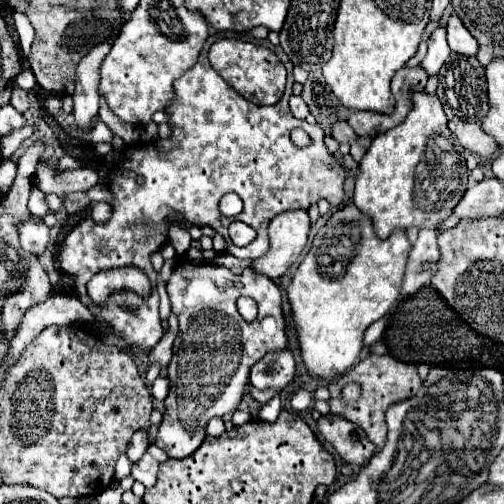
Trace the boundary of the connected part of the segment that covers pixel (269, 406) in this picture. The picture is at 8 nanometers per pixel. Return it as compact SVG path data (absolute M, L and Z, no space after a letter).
M275 396L275 398L271 398L267 404L263 404L263 408L261 408L261 412L259 412L259 418L261 420L271 420L271 422L275 422L277 420L277 416L279 416L279 410L281 410L281 402L279 402L279 396Z

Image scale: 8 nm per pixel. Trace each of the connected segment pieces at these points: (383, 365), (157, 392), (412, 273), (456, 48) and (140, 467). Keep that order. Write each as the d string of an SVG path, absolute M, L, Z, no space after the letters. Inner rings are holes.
M369 354L365 360L361 360L355 368L351 368L345 376L333 380L329 384L329 392L331 392L331 414L339 414L351 422L355 422L357 426L361 426L361 430L365 430L367 438L371 438L371 442L381 448L383 442L387 440L387 424L385 424L385 412L389 406L393 406L395 402L403 402L407 398L411 398L411 394L415 394L415 390L419 390L419 386L423 384L423 380L417 374L417 366L415 364L405 364L395 360L393 356L377 356L377 354ZM357 382L361 388L361 398L345 404L341 400L341 390L351 384Z
M157 376L155 382L153 382L153 386L151 386L151 396L155 400L163 402L167 398L167 394L169 394L169 382L167 382L167 378L165 376Z
M439 226L431 230L419 230L419 238L407 258L407 270L405 270L403 286L401 286L403 298L415 294L419 288L431 282L435 266L439 262L437 234L439 234Z
M453 14L447 22L447 42L453 52L475 56L477 54L477 40L469 34L457 14Z
M145 454L137 464L133 464L133 478L149 488L155 484L159 472L159 462L151 458L151 454Z

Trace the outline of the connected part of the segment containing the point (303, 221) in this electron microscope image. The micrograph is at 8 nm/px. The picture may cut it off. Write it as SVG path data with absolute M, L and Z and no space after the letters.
M289 210L269 224L269 252L255 260L251 268L271 280L283 278L303 252L309 236L309 216L305 210Z

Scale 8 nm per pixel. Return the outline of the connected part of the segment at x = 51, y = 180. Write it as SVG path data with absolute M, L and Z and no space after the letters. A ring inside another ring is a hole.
M39 164L35 178L35 186L49 194L69 194L69 192L79 192L79 190L89 190L99 182L99 176L91 168L81 168L81 170L71 170L71 172L57 172L55 166L49 164Z

